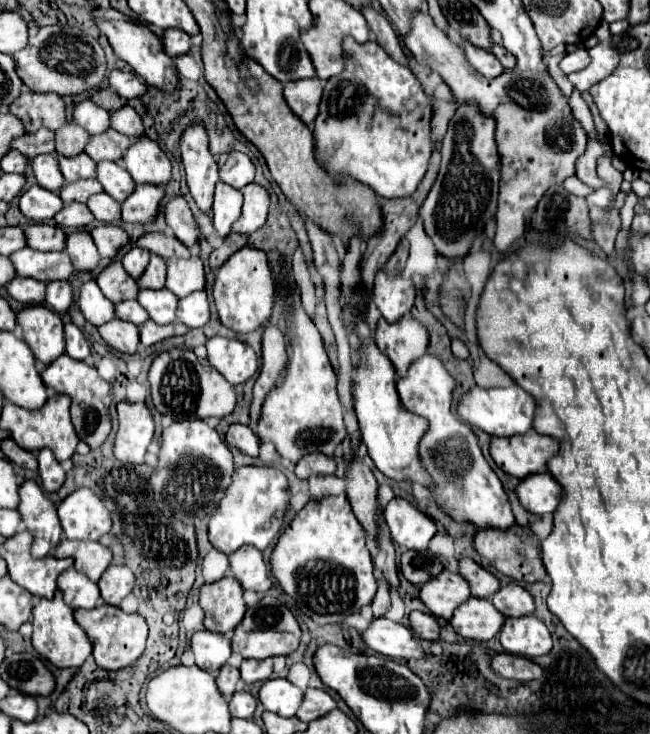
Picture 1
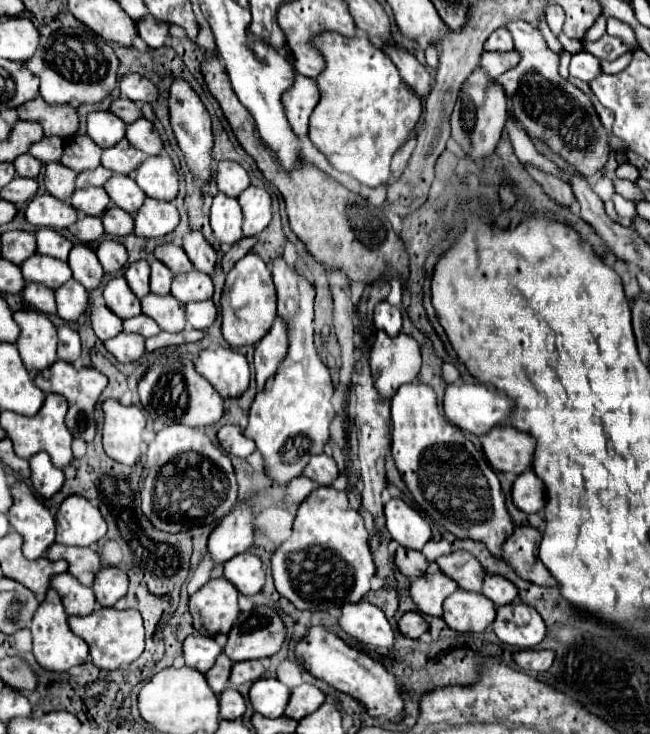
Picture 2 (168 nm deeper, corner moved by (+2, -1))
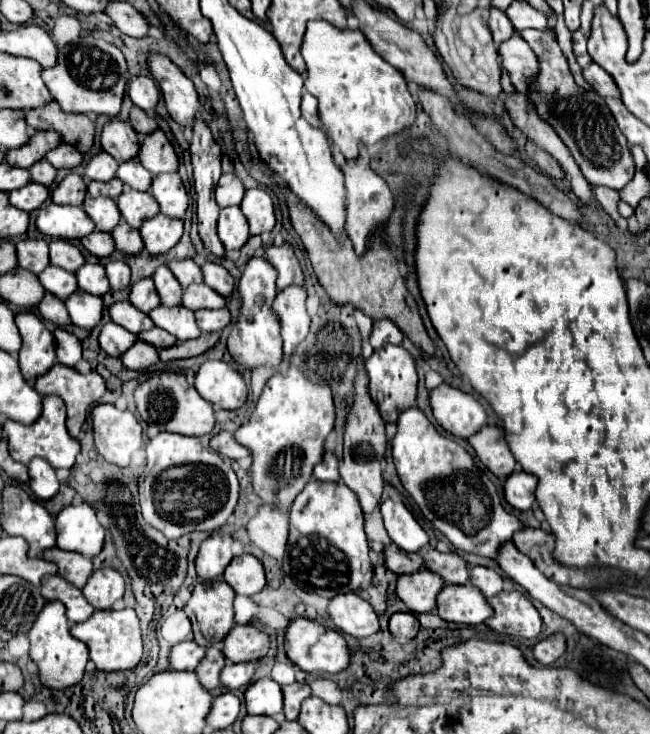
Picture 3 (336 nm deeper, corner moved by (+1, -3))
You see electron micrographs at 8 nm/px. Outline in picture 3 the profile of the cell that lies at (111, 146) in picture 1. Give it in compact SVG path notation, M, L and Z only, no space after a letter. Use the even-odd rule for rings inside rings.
M130 159L130 161L120 163L116 177L122 179L128 187L132 187L136 191L150 191L150 185L152 185L152 173L148 173L140 165L138 159Z

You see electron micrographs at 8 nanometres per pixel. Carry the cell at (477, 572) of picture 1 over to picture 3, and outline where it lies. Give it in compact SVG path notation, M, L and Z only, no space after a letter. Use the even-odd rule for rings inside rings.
M430 549L422 555L424 565L428 571L438 573L444 583L448 585L464 585L468 583L468 569L466 569L466 561L456 555L456 553L440 553L436 549Z

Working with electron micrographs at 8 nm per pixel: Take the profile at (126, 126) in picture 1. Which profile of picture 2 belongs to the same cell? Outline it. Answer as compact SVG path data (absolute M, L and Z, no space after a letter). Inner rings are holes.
M137 119L131 125L127 125L125 137L129 139L129 143L137 149L141 149L147 155L159 155L163 149L163 143L159 139L159 133L155 131L153 123L147 119Z

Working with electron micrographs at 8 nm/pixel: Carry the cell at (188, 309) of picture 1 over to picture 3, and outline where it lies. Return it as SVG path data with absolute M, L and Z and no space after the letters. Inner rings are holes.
M226 307L222 309L200 309L196 311L196 323L202 331L222 331L232 323L232 315Z

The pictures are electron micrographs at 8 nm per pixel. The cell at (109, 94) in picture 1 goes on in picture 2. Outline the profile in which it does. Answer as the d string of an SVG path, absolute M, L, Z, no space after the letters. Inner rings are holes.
M123 97L115 99L115 101L111 103L111 109L109 109L109 111L115 113L115 115L117 115L119 119L123 119L125 123L133 123L135 119L141 117L141 109L139 109L139 105L133 103L131 99L123 99Z

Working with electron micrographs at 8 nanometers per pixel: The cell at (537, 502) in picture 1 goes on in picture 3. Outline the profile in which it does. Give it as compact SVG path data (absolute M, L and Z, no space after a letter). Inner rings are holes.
M526 471L512 473L504 483L504 499L508 501L508 505L520 511L532 507L532 503L536 501L534 491L536 491L536 477Z

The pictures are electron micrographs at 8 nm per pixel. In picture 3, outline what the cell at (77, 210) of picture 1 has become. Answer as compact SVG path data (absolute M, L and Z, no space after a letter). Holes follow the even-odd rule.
M94 231L82 239L82 245L98 259L108 259L114 253L114 241L112 241L110 233Z

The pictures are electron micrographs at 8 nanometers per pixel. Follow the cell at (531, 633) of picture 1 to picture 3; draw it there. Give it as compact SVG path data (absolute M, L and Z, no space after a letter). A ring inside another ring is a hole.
M504 589L500 597L490 597L488 603L494 607L494 615L486 621L490 629L522 639L538 637L542 617L524 593L518 589Z

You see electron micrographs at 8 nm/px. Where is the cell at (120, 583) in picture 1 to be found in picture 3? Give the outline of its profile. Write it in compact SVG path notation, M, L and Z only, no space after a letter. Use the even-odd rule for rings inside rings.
M98 569L90 575L82 593L94 609L110 609L124 595L124 579L116 569Z

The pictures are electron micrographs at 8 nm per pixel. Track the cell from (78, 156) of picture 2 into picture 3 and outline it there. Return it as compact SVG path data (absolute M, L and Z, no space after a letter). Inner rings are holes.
M106 151L96 153L88 159L86 163L86 181L110 181L112 177L116 177L116 165L120 165L112 155L108 155Z

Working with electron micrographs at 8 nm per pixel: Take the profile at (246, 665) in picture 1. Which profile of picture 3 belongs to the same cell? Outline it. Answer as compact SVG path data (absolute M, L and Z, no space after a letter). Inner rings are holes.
M226 663L224 669L220 671L220 683L226 689L240 689L252 683L252 675L254 675L256 667L254 663Z

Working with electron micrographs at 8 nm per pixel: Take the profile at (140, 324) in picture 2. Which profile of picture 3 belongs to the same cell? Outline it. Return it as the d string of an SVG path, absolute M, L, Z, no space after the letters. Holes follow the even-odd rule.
M154 327L154 329L150 329L150 331L144 331L144 333L140 333L138 337L140 337L142 341L158 347L158 349L168 349L168 347L172 347L172 345L178 341L178 339L172 337L168 331L158 329L158 327Z

